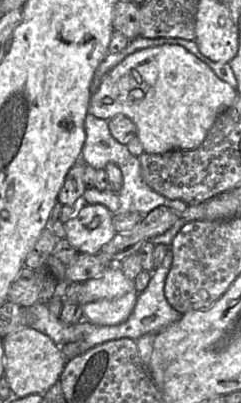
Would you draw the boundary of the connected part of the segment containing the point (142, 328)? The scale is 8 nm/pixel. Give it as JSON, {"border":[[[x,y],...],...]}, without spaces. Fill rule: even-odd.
{"border":[[[169,249],[163,260],[162,265],[156,270],[152,271],[152,277],[147,288],[143,292],[139,293],[134,310],[125,322],[114,326],[98,326],[90,323],[92,327],[87,327],[87,332],[85,333],[85,337],[83,339],[89,345],[88,350],[99,344],[111,340],[117,340],[122,338],[138,340],[145,334],[158,333],[159,331],[179,321],[182,318],[183,314],[175,310],[169,304],[164,294],[165,282],[171,269],[172,262],[173,253]]]}

